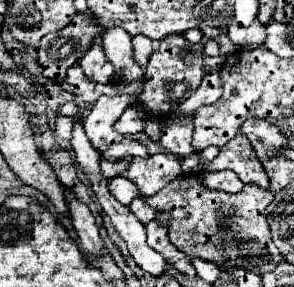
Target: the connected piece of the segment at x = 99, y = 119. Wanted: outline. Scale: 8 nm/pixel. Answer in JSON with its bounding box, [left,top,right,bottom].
[84,95,136,161]

